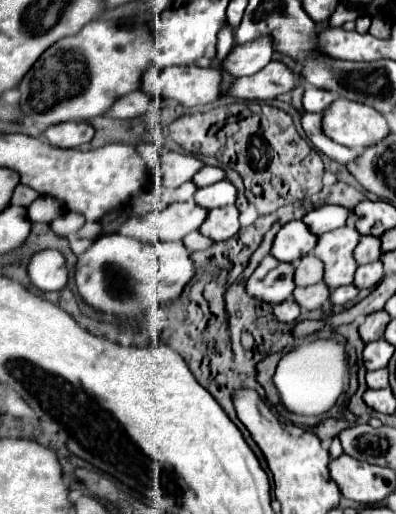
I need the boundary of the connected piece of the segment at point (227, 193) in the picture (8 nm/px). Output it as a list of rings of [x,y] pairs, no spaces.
[[[222,179],[222,181],[214,183],[214,185],[198,189],[194,193],[194,201],[196,201],[196,205],[206,207],[206,209],[234,205],[234,201],[236,201],[236,189],[234,189],[234,185],[230,181]]]

